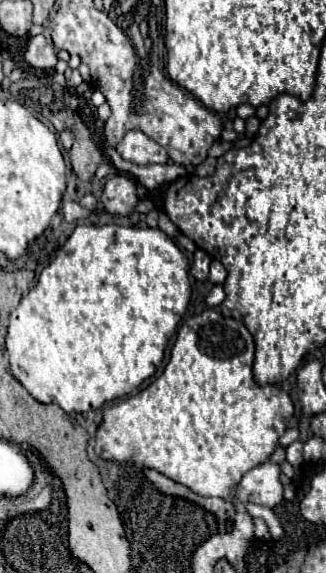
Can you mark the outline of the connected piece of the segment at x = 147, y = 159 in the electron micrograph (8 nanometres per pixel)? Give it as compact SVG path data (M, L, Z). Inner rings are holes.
M129 130L119 142L117 152L123 160L129 160L139 166L169 162L167 150L163 150L163 146L159 146L157 142L153 142L149 136L145 136L139 130Z

